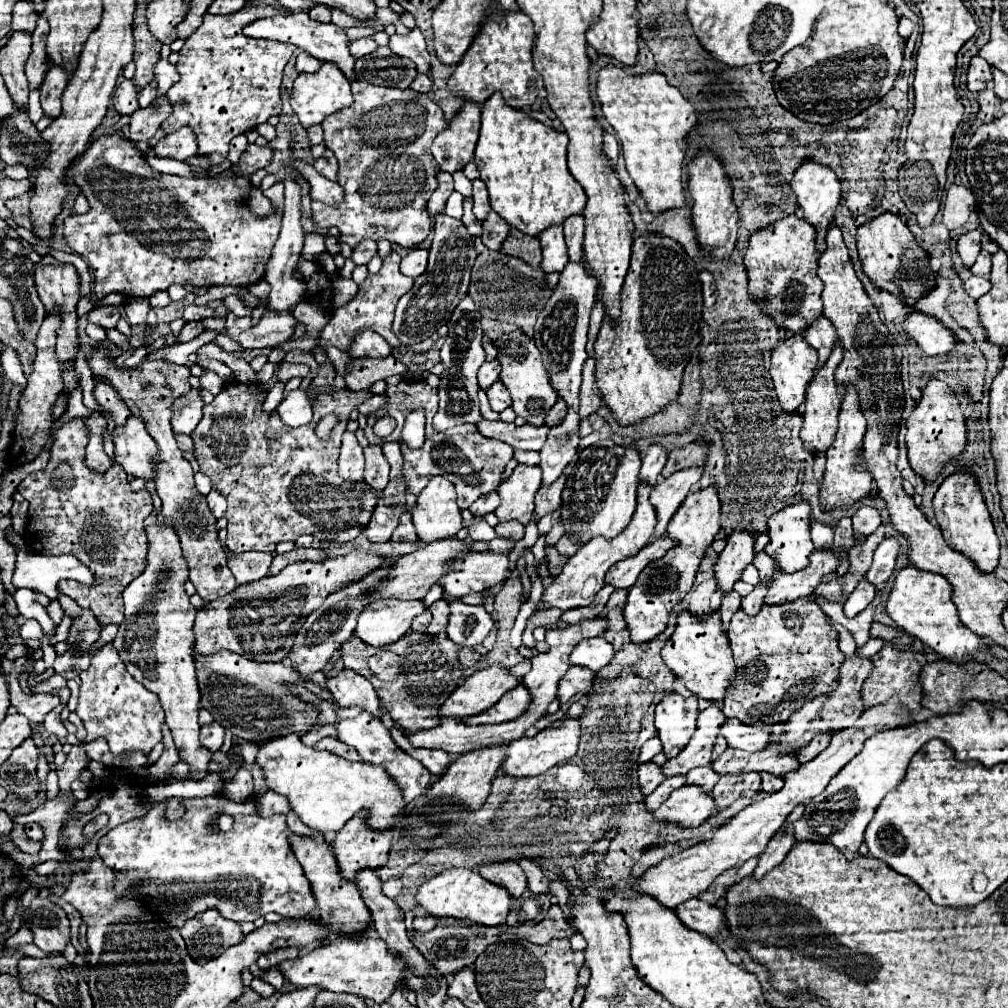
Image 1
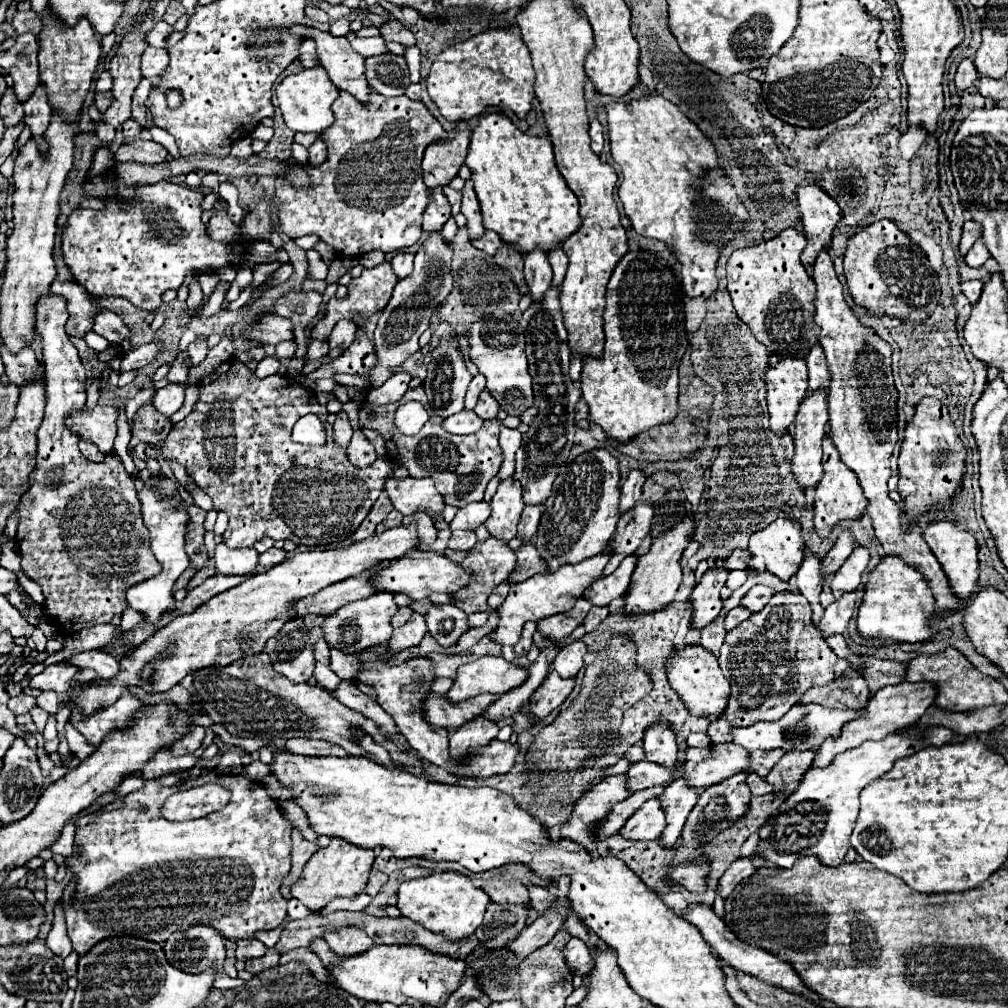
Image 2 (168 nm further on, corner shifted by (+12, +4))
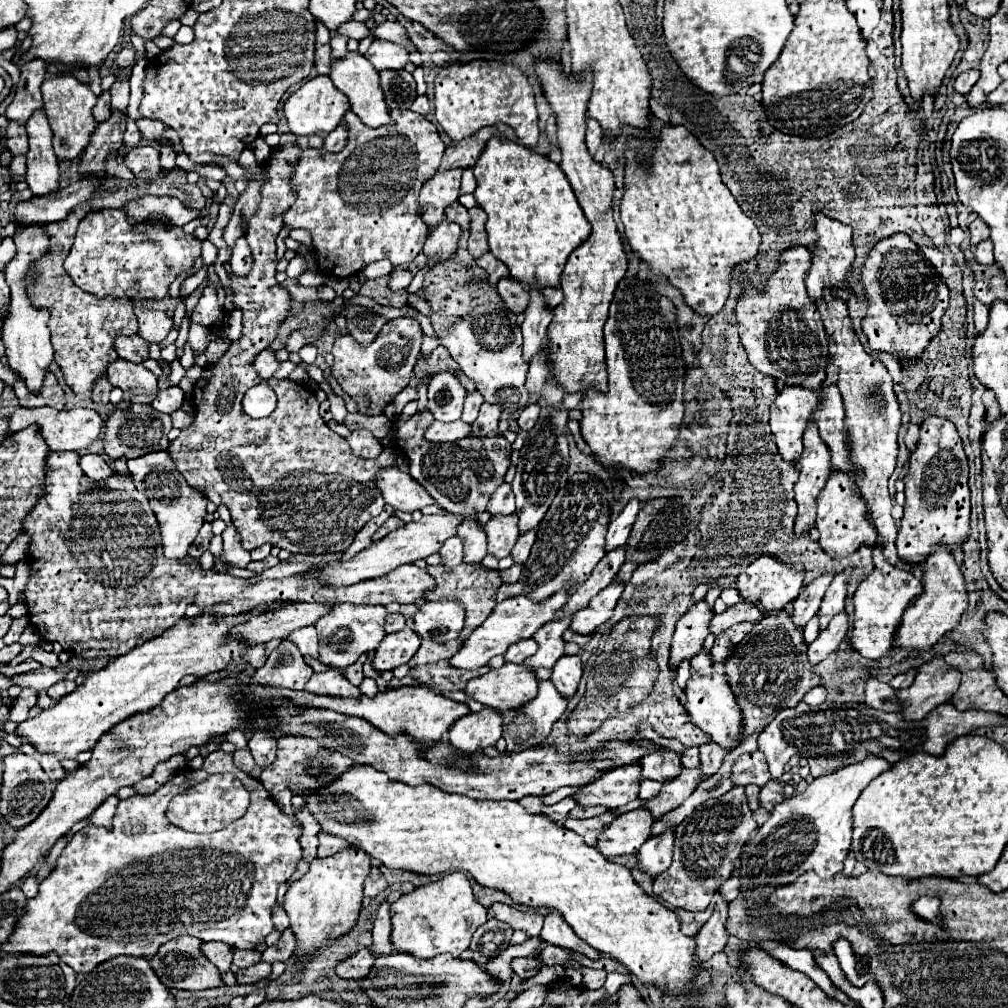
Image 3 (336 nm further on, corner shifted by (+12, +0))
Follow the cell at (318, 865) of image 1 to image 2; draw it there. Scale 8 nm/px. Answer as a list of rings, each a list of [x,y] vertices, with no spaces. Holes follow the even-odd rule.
[[[355,925],[341,927],[337,931],[325,931],[325,941],[331,947],[331,951],[341,957],[363,953],[373,945],[373,939],[369,939],[367,933]]]

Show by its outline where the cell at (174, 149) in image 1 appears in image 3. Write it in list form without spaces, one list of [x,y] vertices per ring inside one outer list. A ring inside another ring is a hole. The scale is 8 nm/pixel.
[[[135,147],[131,149],[125,159],[123,165],[127,169],[131,169],[135,173],[137,179],[145,181],[145,183],[155,183],[157,175],[161,173],[159,167],[159,151],[155,147]]]

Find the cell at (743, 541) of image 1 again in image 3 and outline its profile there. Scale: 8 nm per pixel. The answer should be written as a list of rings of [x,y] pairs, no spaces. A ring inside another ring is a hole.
[[[699,601],[679,619],[671,639],[671,655],[669,655],[671,671],[677,671],[677,667],[683,661],[695,657],[701,651],[701,645],[709,635],[709,619],[713,615],[715,613],[709,609],[709,605],[705,601]]]

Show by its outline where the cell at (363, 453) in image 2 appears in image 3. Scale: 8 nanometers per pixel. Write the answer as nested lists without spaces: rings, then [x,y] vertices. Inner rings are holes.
[[[357,429],[353,431],[349,437],[347,437],[351,449],[355,455],[359,457],[365,457],[365,459],[375,459],[379,457],[379,453],[383,451],[383,445],[381,441],[367,429]]]

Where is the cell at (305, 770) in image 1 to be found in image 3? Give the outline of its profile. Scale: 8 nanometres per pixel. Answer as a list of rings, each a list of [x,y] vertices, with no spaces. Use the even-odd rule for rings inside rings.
[[[353,765],[335,783],[323,787],[319,793],[305,795],[305,799],[323,831],[347,839],[389,869],[403,869],[417,875],[437,875],[447,871],[471,873],[481,887],[503,891],[513,903],[531,909],[547,907],[559,911],[577,937],[623,963],[629,973],[645,985],[655,985],[669,995],[681,995],[685,991],[689,993],[693,987],[701,989],[703,985],[709,985],[709,973],[701,967],[693,967],[695,939],[685,937],[679,931],[675,911],[643,893],[627,867],[607,861],[573,831],[557,825],[545,815],[529,813],[517,801],[475,801],[465,795],[445,793],[433,785],[411,787],[387,779],[385,773],[379,773],[369,765]]]

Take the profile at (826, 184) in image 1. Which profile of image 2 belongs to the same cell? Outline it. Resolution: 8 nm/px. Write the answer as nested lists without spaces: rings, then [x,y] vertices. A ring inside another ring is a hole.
[[[815,185],[797,187],[797,205],[801,211],[803,233],[807,237],[807,247],[801,253],[801,263],[811,273],[819,251],[823,247],[829,247],[833,227],[843,217],[843,213],[837,201]]]

